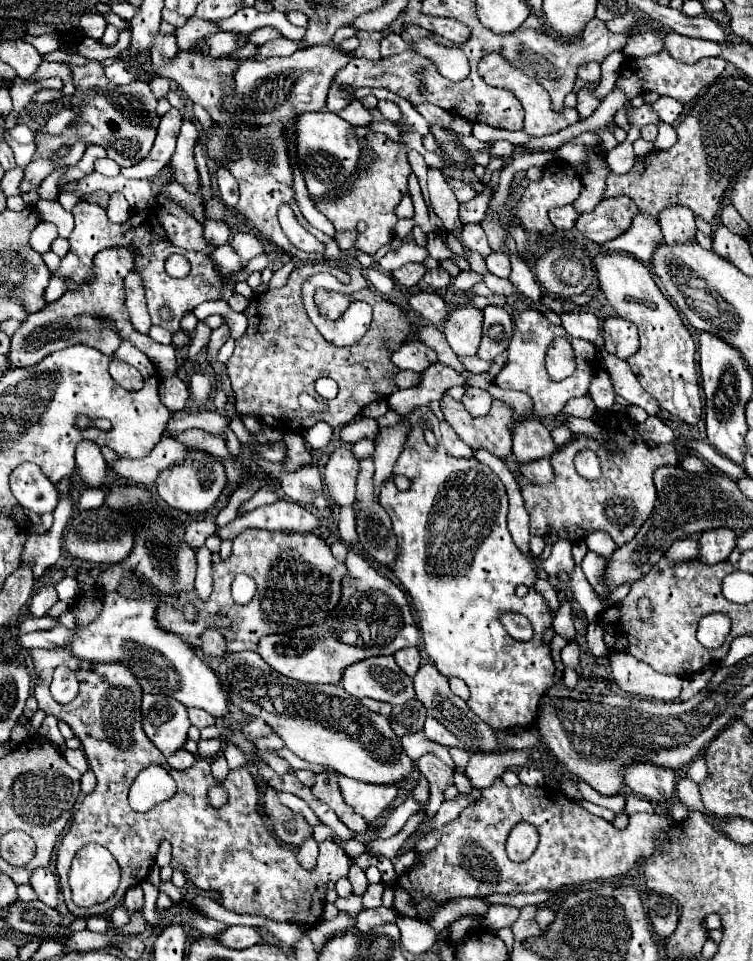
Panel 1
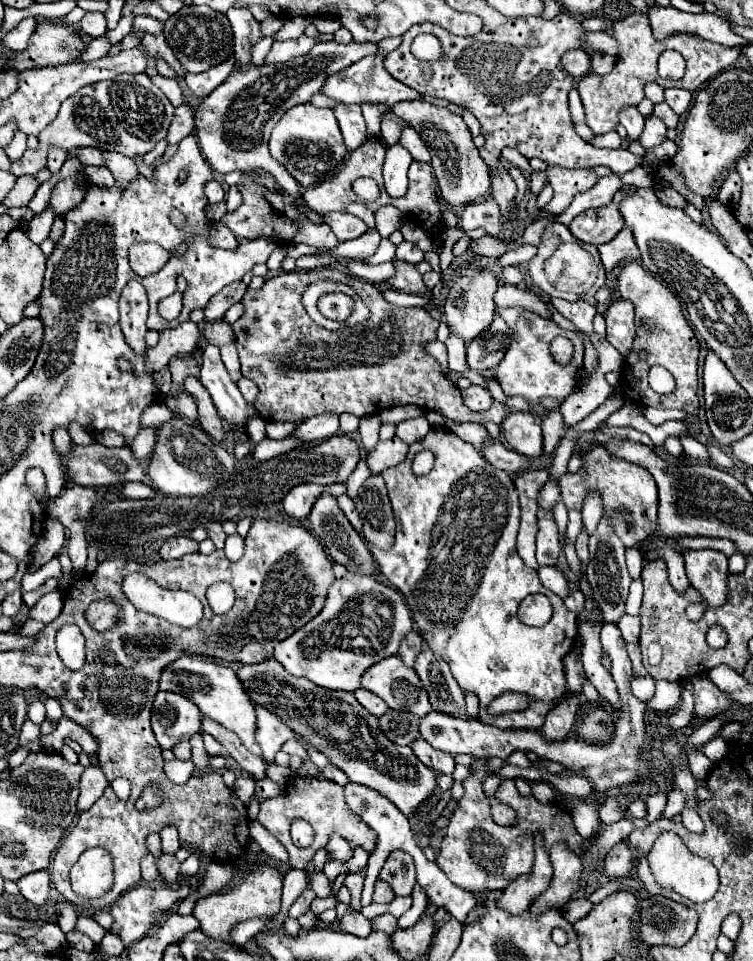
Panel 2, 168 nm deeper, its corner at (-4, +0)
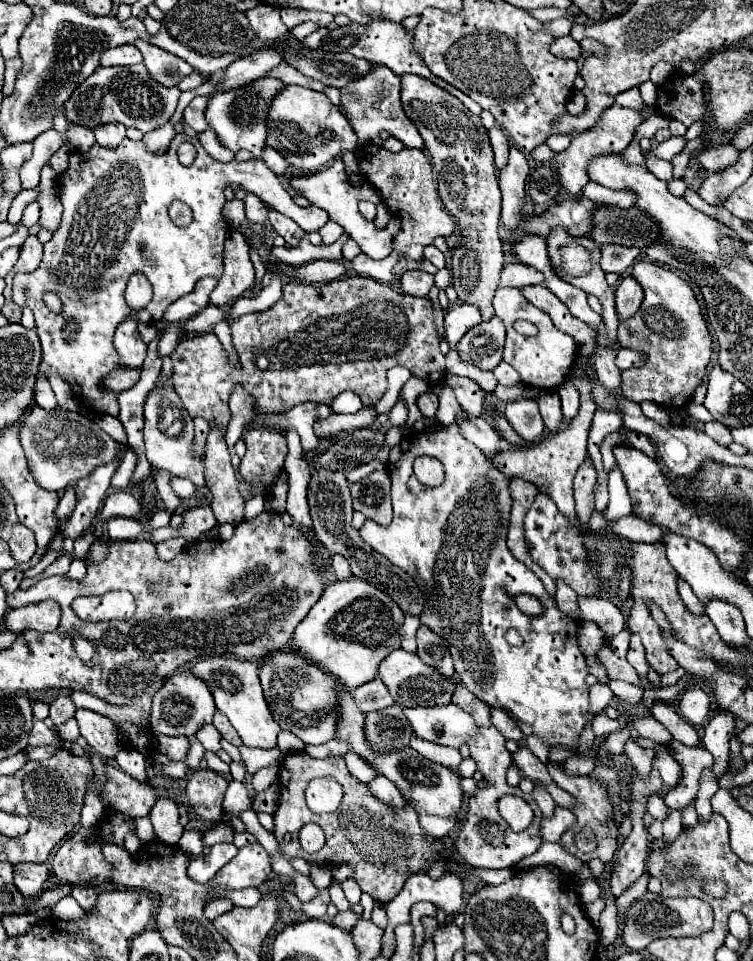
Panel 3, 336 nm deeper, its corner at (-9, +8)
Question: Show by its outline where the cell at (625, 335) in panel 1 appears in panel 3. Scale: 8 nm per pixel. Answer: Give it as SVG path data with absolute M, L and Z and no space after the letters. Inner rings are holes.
M626 275L620 285L616 287L616 309L618 309L618 319L624 321L632 317L638 307L642 305L644 299L644 289L636 283L632 275Z

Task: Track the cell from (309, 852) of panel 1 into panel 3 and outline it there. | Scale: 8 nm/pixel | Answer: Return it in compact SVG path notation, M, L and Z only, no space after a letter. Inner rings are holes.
M338 883L330 885L330 897L332 897L332 903L338 907L338 911L348 911L350 909L350 903L346 901L344 891L342 891L342 887Z

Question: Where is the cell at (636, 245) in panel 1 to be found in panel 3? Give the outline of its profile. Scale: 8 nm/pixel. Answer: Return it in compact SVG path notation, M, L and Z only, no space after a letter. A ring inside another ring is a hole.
M604 245L600 257L600 269L604 273L624 275L632 263L638 259L640 251L636 247L620 247L620 245Z

